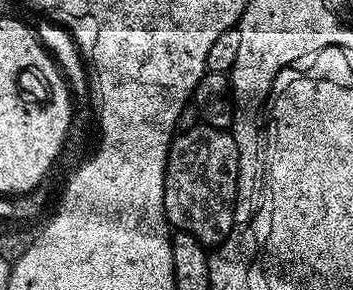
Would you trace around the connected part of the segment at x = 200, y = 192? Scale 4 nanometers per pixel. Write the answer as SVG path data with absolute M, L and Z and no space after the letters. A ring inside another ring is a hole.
M198 125L174 134L165 166L163 205L170 228L191 233L206 248L220 245L233 231L239 198L237 172L240 171L237 146L229 131Z

